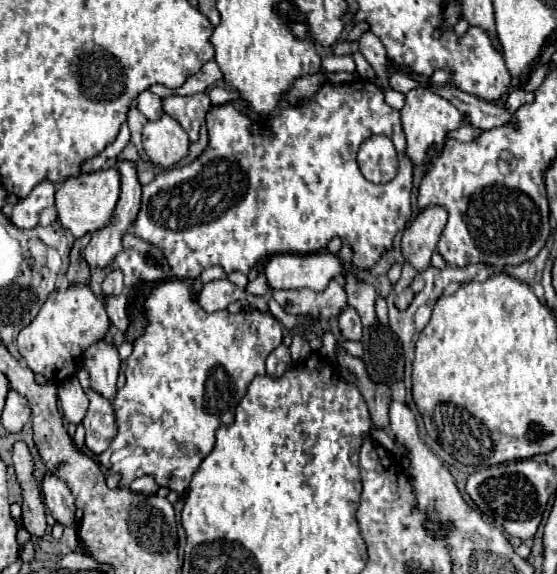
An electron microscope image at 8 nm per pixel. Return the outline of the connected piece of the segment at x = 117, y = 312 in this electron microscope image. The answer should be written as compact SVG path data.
M104 295L104 307L110 317L110 323L122 331L128 329L130 317L128 317L128 297L114 297L114 295Z

